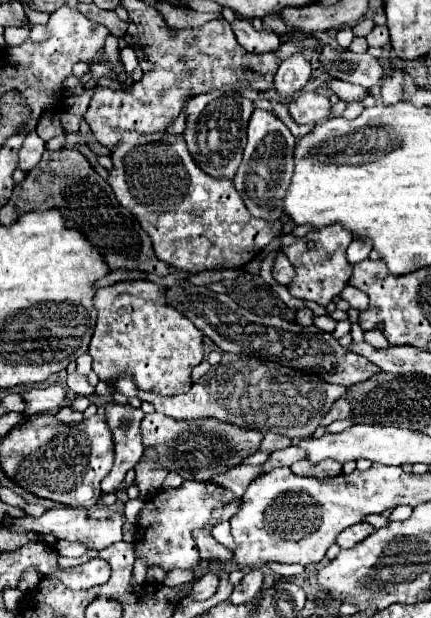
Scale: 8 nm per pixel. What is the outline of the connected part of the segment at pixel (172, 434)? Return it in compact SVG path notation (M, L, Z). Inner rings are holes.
M153 412L143 418L141 436L143 436L143 446L153 448L157 452L155 456L157 464L167 468L169 472L181 474L183 480L197 480L197 482L209 482L217 474L223 474L229 468L243 464L247 456L259 450L259 444L263 440L263 434L257 430L223 424L217 422L215 418L179 422L161 412Z

